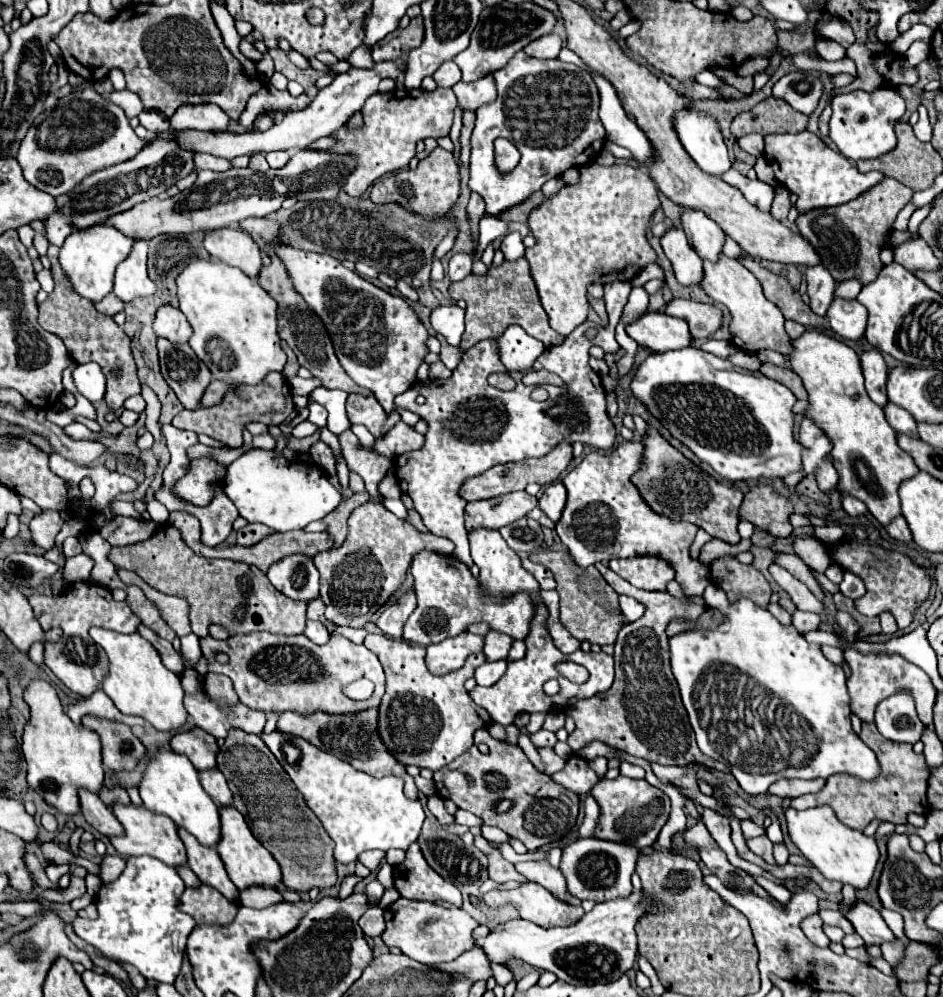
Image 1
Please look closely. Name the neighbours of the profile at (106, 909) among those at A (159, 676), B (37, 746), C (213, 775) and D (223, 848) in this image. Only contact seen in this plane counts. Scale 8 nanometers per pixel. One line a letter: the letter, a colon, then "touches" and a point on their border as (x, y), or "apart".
A: apart
B: apart
C: apart
D: apart

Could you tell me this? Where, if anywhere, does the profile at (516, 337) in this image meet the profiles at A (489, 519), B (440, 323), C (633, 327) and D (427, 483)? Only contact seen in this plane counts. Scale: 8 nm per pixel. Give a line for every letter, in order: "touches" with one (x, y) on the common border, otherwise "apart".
A: apart
B: apart
C: apart
D: touches (499, 354)

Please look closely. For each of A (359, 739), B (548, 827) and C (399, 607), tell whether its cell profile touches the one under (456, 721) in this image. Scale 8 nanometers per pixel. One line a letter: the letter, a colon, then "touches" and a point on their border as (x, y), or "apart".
A: touches (385, 743)
B: touches (463, 751)
C: touches (391, 637)

